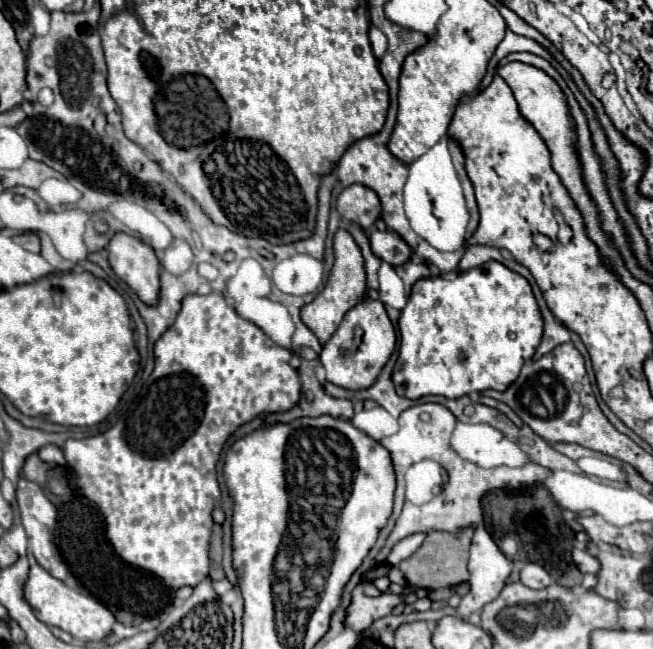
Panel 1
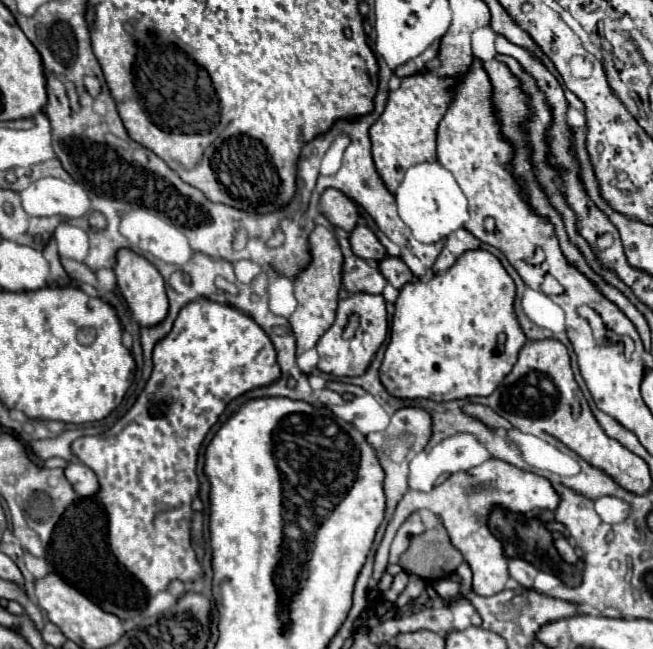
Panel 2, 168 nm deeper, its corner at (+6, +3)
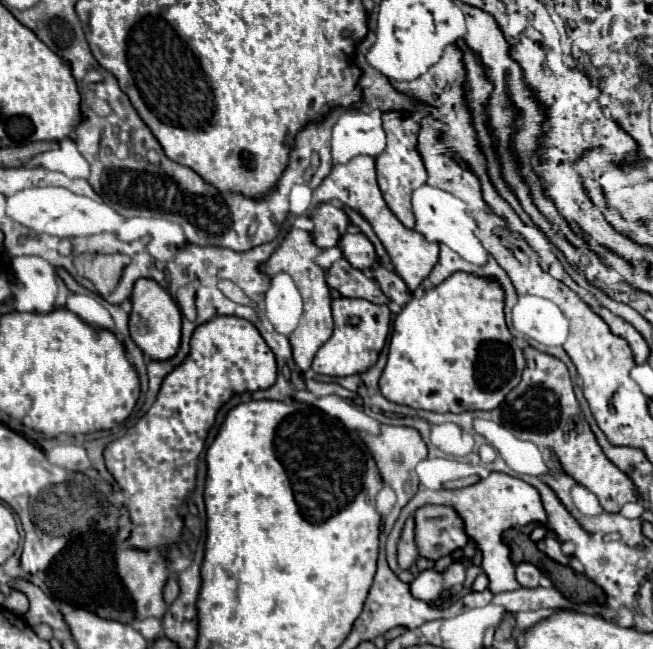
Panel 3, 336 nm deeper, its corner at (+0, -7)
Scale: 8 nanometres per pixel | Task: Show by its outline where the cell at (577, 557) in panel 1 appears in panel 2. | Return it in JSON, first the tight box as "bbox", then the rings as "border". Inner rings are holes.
{"bbox":[553,536,579,564],"border":[[[559,536],[559,538],[555,538],[553,540],[553,546],[557,548],[557,552],[561,554],[561,558],[565,560],[565,562],[569,562],[569,564],[575,564],[577,560],[579,560],[579,556],[577,556],[577,552],[575,552],[575,548],[567,542],[567,538],[565,536]]]}

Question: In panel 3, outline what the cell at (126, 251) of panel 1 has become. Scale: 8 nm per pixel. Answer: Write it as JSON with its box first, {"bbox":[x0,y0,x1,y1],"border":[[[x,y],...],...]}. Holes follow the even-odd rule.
{"bbox":[129,278,181,360],"border":[[[139,278],[131,292],[133,310],[129,314],[129,330],[133,342],[153,360],[167,360],[175,356],[181,342],[181,310],[171,294],[151,278]]]}

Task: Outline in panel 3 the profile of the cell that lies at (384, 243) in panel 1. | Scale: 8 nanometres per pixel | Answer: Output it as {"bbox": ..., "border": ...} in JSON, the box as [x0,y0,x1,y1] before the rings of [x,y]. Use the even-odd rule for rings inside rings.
{"bbox":[339,234,377,270],"border":[[[345,234],[339,242],[339,248],[343,250],[343,256],[351,262],[353,268],[365,270],[377,264],[375,248],[365,234]]]}

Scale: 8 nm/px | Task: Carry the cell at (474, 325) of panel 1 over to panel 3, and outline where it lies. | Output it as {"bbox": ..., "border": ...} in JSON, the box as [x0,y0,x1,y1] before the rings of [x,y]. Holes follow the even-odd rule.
{"bbox":[379,272,523,412],"border":[[[455,272],[397,314],[379,388],[395,404],[431,412],[493,410],[519,384],[523,368],[523,350],[505,324],[503,286],[487,276]]]}

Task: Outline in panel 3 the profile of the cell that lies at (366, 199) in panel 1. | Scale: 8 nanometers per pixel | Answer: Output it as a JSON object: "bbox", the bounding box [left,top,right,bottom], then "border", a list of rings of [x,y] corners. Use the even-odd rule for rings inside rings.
{"bbox":[311,204,349,248],"border":[[[319,204],[315,208],[311,220],[315,222],[315,230],[313,230],[315,242],[321,248],[339,246],[339,236],[343,236],[349,226],[347,214],[339,208],[335,208],[333,204]]]}

